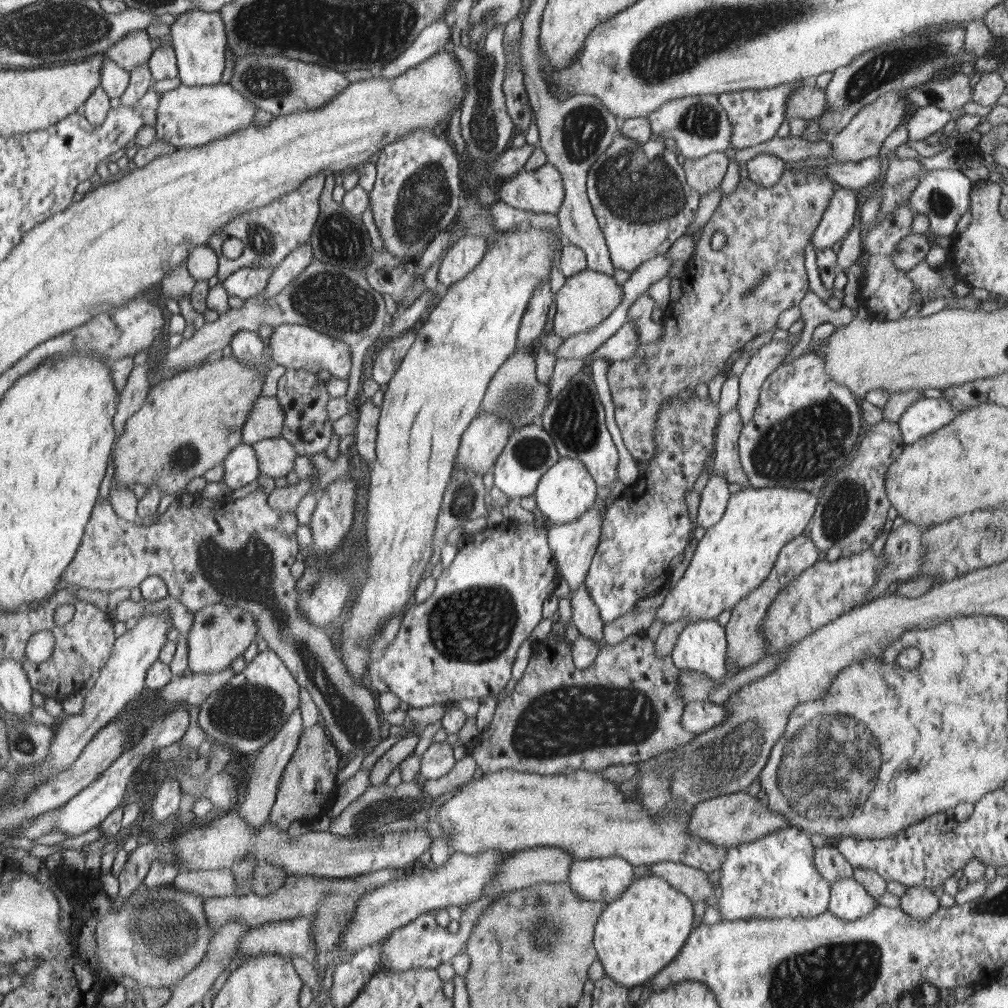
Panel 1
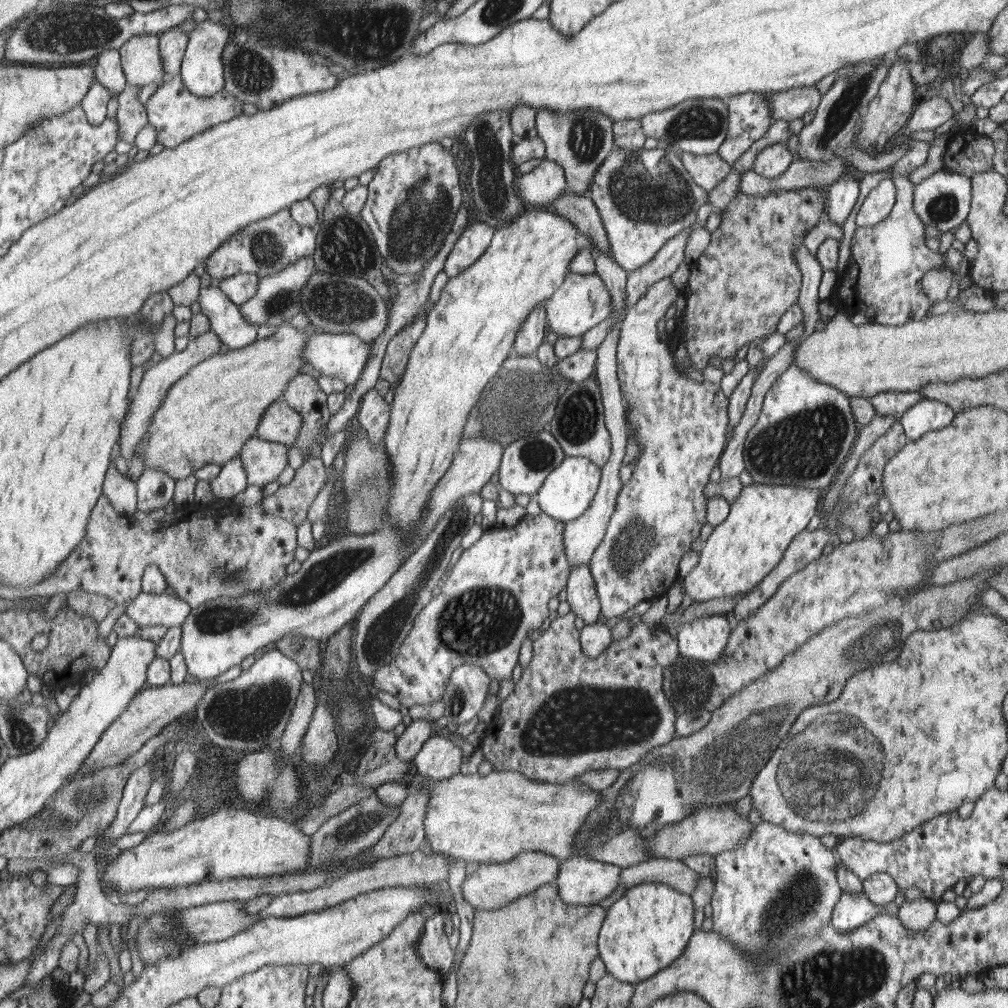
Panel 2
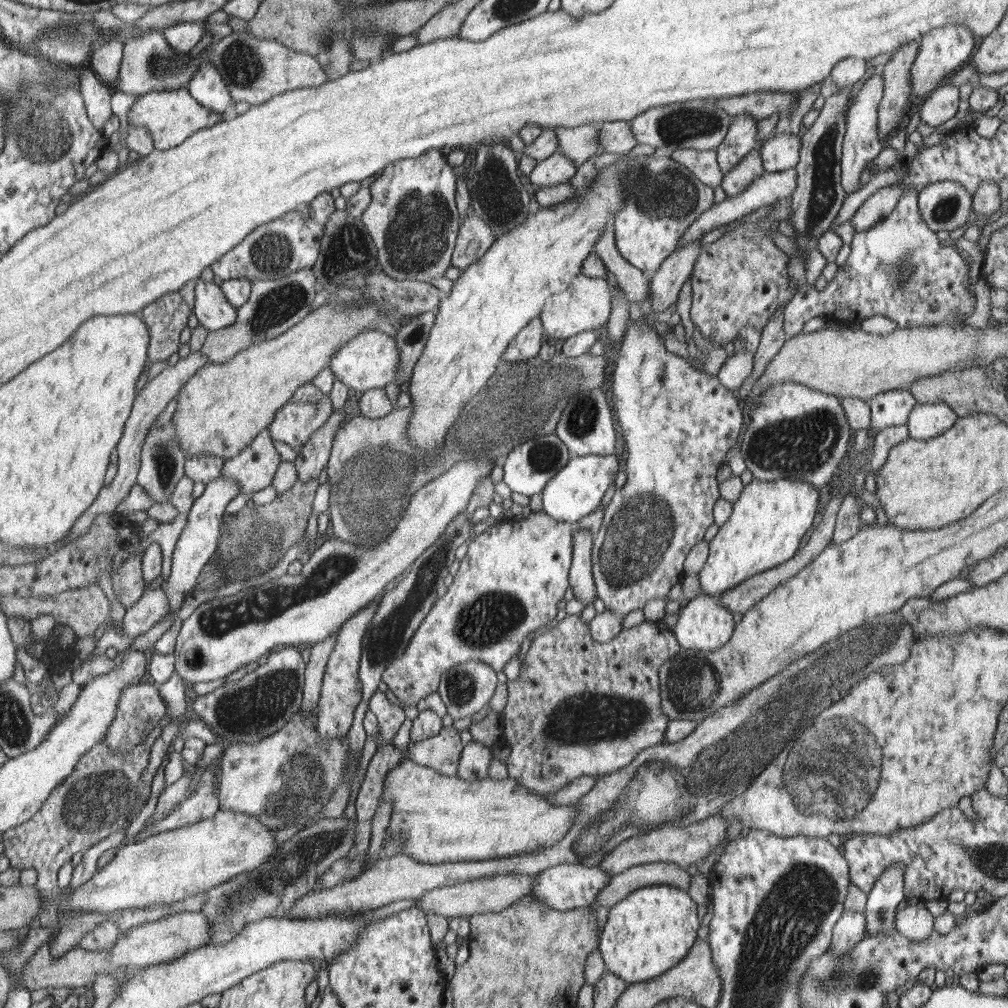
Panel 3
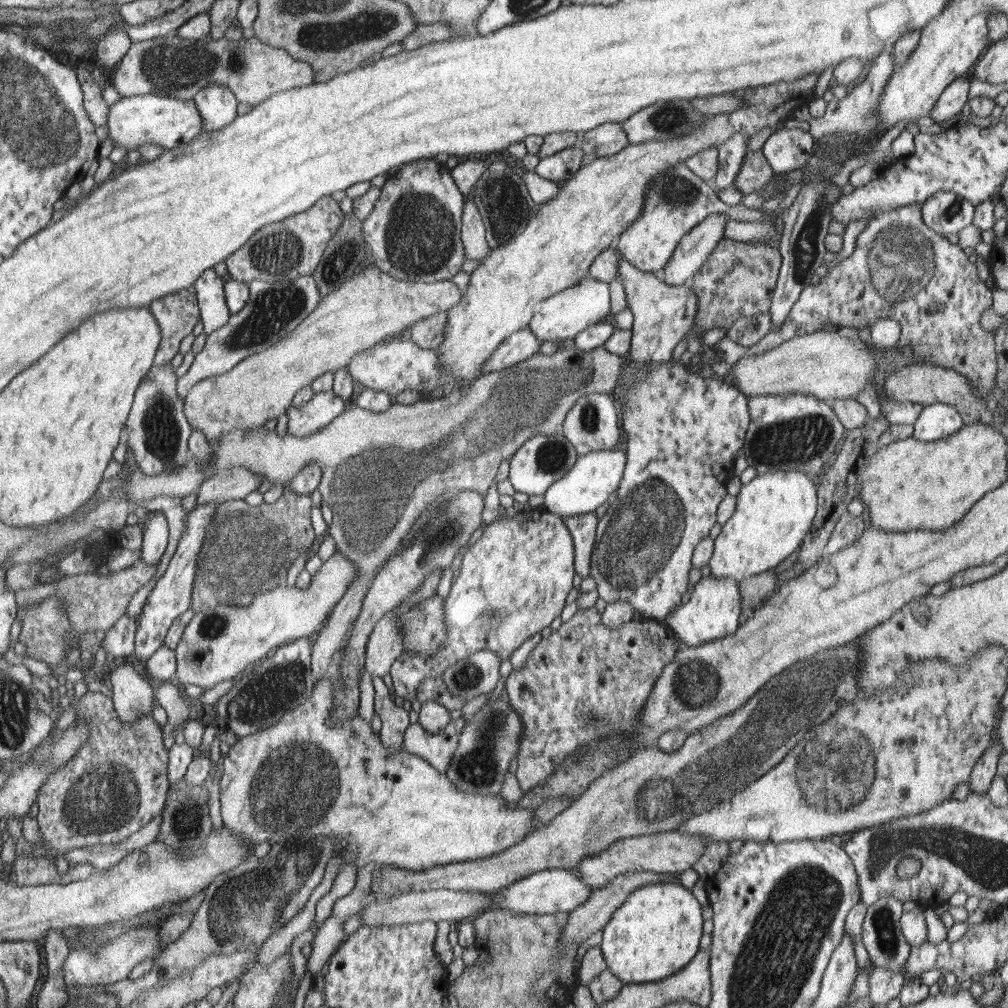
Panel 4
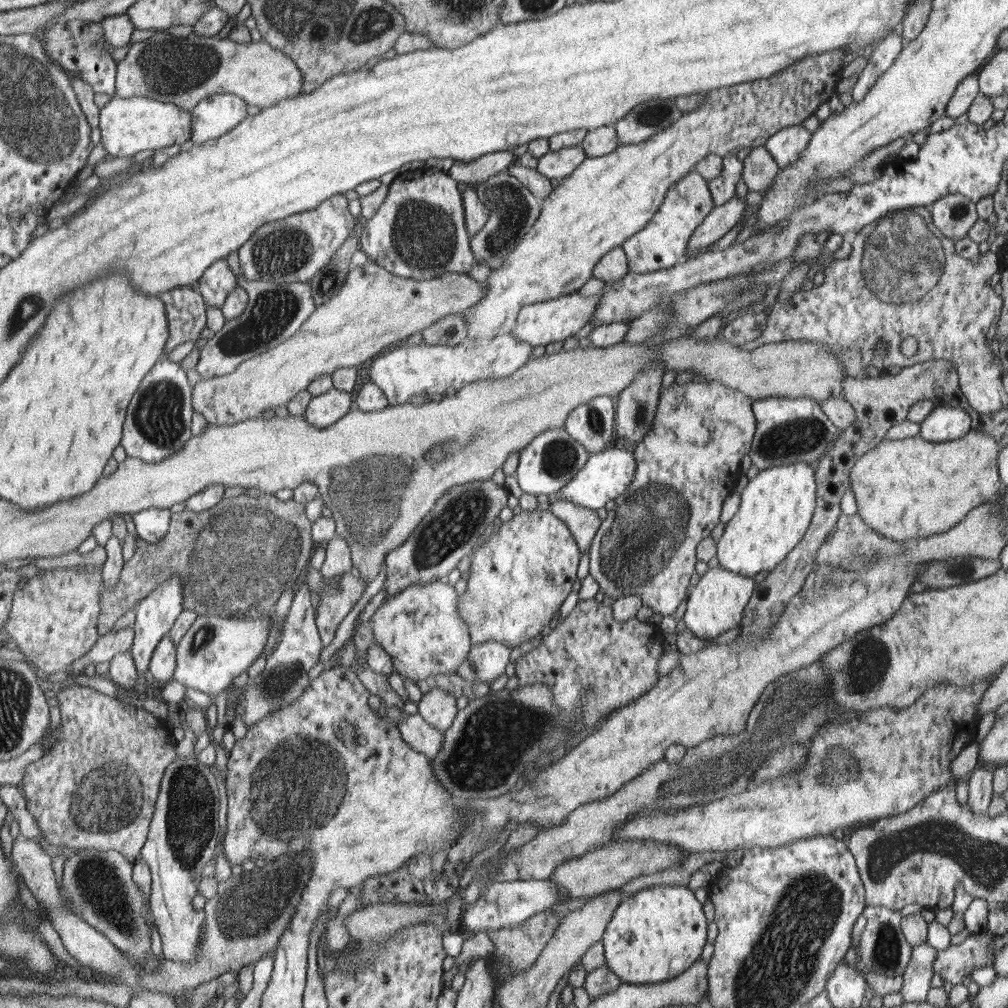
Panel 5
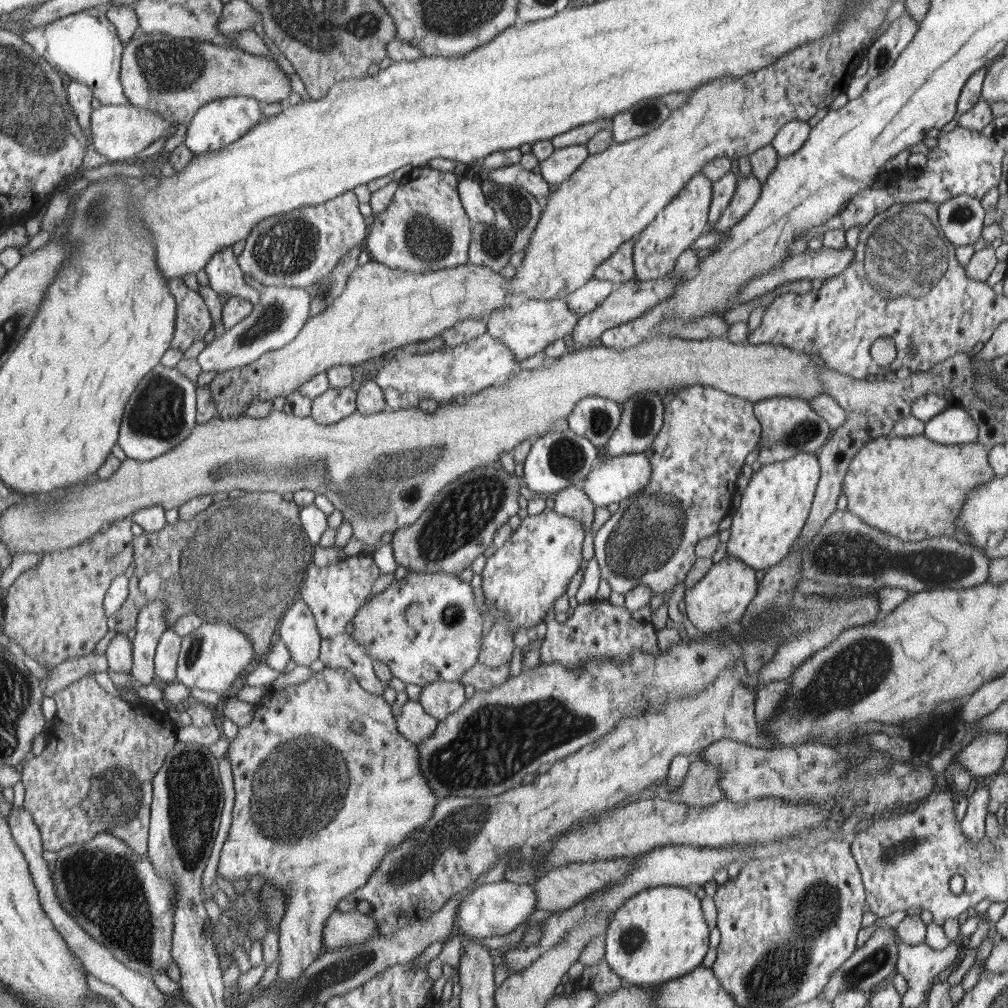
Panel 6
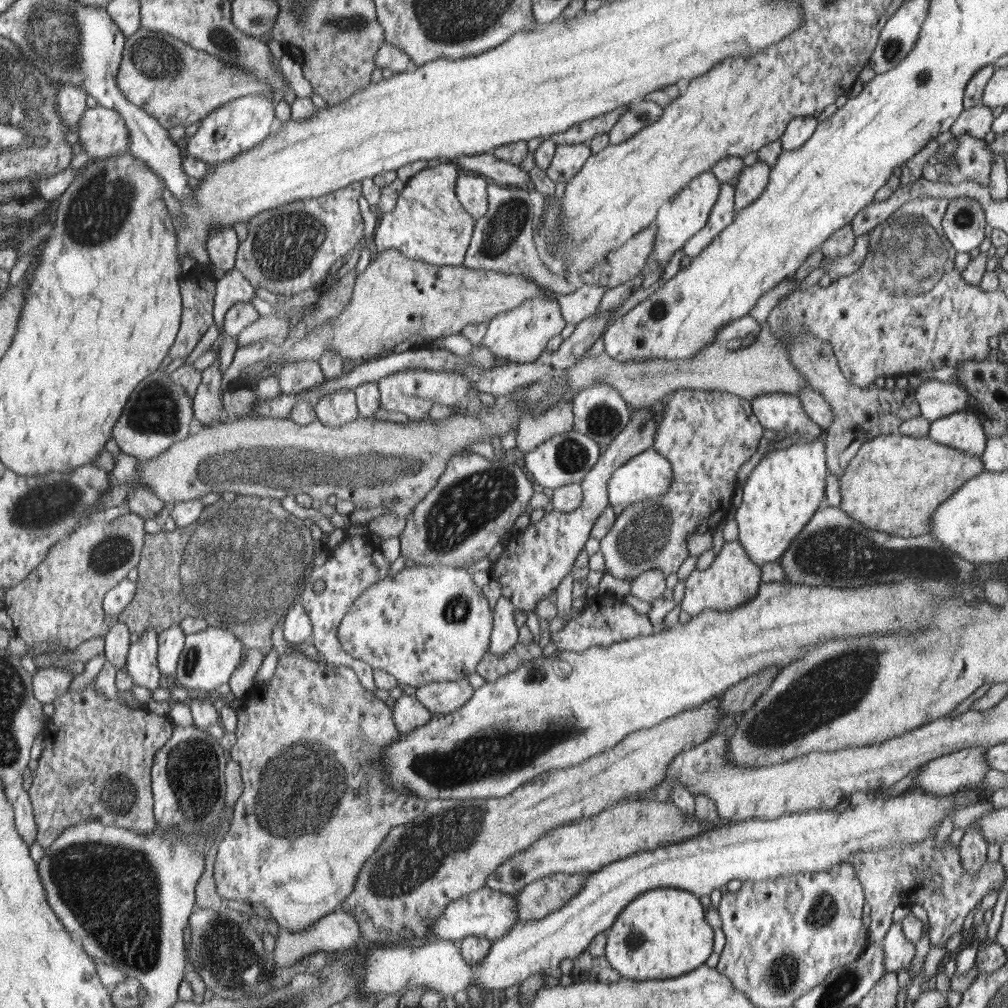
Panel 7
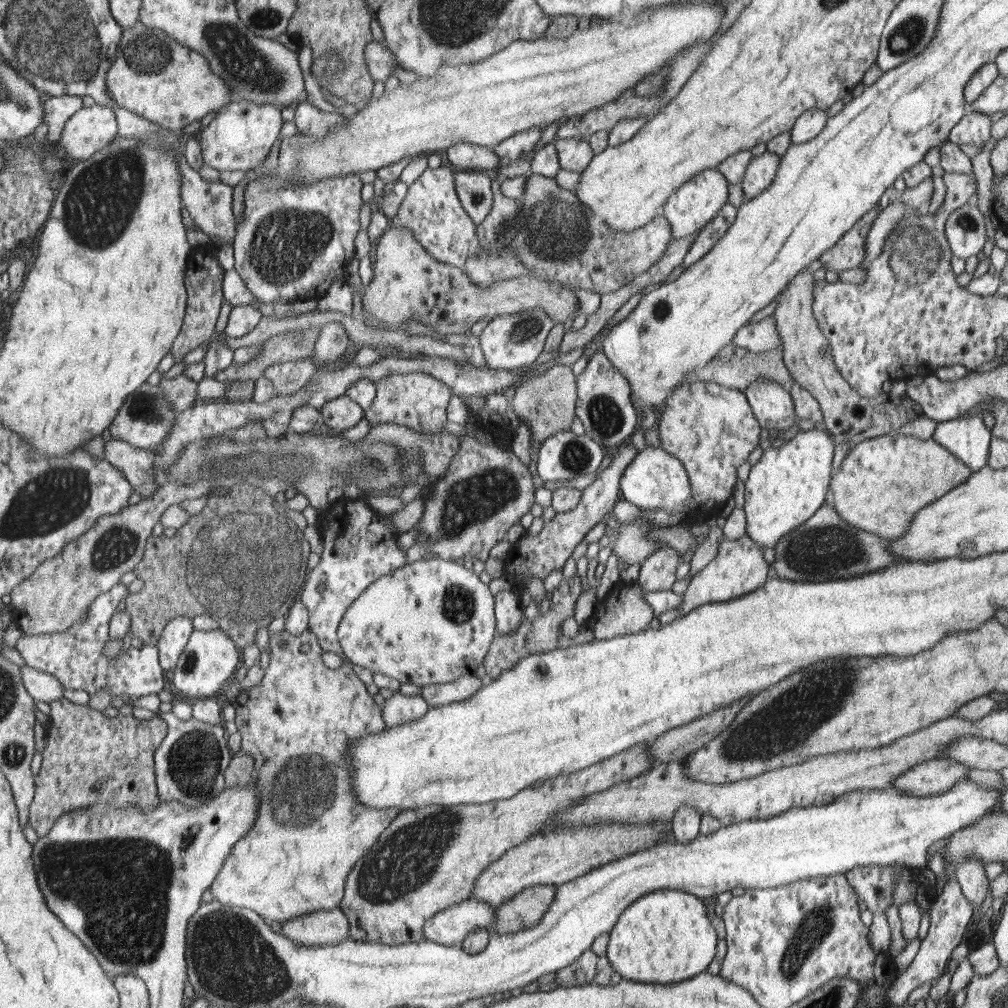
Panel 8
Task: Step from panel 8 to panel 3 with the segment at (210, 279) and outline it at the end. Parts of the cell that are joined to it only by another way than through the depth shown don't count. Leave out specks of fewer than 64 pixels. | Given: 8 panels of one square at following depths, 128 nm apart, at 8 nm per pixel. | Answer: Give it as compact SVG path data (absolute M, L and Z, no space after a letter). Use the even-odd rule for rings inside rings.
M164 294L154 300L139 316L150 330L149 360L151 363L166 360L180 348L180 334L188 326L188 317L193 312L180 294Z

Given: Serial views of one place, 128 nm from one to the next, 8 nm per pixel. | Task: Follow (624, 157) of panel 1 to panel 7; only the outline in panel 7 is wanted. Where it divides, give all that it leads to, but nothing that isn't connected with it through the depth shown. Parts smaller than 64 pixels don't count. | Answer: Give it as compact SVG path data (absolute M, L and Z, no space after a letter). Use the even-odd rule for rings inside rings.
M706 171L689 181L689 184L680 193L661 206L661 210L653 222L656 226L657 239L653 245L653 252L649 254L648 262L643 266L640 275L643 278L642 284L640 284L641 288L650 287L650 285L658 282L665 272L663 269L670 262L674 253L678 250L684 250L690 240L705 229L719 196L721 196L720 180L711 171Z

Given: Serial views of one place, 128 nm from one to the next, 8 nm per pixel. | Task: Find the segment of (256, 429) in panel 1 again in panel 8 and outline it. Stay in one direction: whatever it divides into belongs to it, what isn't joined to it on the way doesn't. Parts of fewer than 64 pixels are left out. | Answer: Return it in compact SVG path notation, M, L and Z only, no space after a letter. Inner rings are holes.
M346 394L328 401L320 412L320 421L341 433L365 418L361 405Z

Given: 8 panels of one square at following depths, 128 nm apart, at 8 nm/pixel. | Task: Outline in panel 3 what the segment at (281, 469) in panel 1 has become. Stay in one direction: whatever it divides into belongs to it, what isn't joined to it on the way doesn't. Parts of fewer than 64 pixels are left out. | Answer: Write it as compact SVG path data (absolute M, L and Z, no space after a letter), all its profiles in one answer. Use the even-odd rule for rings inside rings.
M267 427L257 437L254 437L254 440L244 450L241 450L238 456L225 460L220 477L234 479L240 485L240 492L258 492L271 485L281 461L280 453L272 445L270 428Z

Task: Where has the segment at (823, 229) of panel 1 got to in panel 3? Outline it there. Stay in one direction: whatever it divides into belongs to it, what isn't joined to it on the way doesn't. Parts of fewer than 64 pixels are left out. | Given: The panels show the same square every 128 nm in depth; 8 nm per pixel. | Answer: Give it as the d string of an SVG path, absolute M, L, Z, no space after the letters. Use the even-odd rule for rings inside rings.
M877 71L868 80L862 81L853 90L850 106L846 110L846 132L842 143L841 184L846 195L860 189L860 176L869 162L884 149L883 140L878 136L878 107L884 95L884 76Z

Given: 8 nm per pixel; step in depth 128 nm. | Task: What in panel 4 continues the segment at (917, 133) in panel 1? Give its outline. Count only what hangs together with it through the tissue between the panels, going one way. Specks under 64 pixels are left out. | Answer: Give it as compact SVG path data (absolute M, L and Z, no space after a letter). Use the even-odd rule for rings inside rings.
M960 77L950 83L938 97L934 109L930 110L930 118L934 122L941 123L944 120L959 116L964 104L969 102L969 89L970 80L966 77Z

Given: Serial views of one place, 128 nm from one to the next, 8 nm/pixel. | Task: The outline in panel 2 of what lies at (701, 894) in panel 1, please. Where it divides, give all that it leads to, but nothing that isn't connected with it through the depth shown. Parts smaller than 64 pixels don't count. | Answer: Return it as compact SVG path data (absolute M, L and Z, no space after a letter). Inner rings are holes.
M659 858L622 868L620 884L628 889L642 883L666 883L679 892L692 894L698 888L699 877L682 861Z

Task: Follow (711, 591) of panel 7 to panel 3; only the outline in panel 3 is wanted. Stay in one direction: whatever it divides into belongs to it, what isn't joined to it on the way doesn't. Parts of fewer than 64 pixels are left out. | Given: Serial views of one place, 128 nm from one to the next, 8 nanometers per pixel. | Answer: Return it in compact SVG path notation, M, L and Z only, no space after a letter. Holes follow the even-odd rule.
M698 592L695 598L690 600L678 613L674 634L677 634L677 641L681 642L682 648L686 650L717 651L730 640L733 630L736 628L733 620L734 614L720 604L720 595L710 596L710 594Z

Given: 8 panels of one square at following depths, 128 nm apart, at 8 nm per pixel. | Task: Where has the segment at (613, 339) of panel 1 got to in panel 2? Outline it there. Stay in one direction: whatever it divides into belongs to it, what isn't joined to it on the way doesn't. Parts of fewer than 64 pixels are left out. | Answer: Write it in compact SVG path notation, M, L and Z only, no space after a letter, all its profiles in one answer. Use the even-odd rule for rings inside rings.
M670 277L657 281L636 305L629 308L620 327L620 341L616 345L617 378L627 406L629 433L640 443L642 452L632 463L632 477L623 484L615 516L589 562L601 612L606 618L623 616L644 598L660 596L672 586L678 574L678 562L691 548L692 540L700 536L704 522L708 522L706 510L709 504L706 504L704 487L708 485L708 476L716 468L718 458L721 458L728 437L729 396L718 384L709 381L700 384L688 380L684 373L678 373L671 347L660 341L658 321L681 291L670 281Z

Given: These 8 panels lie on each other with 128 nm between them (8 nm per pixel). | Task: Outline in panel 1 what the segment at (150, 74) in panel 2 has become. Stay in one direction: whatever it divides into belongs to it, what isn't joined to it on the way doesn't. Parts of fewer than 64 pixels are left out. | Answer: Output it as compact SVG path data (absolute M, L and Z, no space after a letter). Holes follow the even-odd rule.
M134 30L122 40L116 41L104 54L126 71L132 72L138 65L148 64L153 52L152 39L147 32Z

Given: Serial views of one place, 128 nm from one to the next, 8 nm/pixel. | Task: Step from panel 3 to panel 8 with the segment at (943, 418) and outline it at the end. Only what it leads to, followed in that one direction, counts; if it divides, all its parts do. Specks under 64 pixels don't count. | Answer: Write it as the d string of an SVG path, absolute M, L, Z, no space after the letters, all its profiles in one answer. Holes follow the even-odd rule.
M976 412L939 422L933 439L962 460L972 472L980 471L988 461L991 430Z

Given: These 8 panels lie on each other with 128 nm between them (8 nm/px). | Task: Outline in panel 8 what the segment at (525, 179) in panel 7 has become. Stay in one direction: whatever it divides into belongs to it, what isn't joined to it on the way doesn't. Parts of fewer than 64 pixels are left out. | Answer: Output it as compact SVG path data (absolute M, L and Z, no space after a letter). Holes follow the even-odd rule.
M458 142L443 155L446 163L460 170L475 168L492 175L501 168L500 157L491 148L470 142Z

